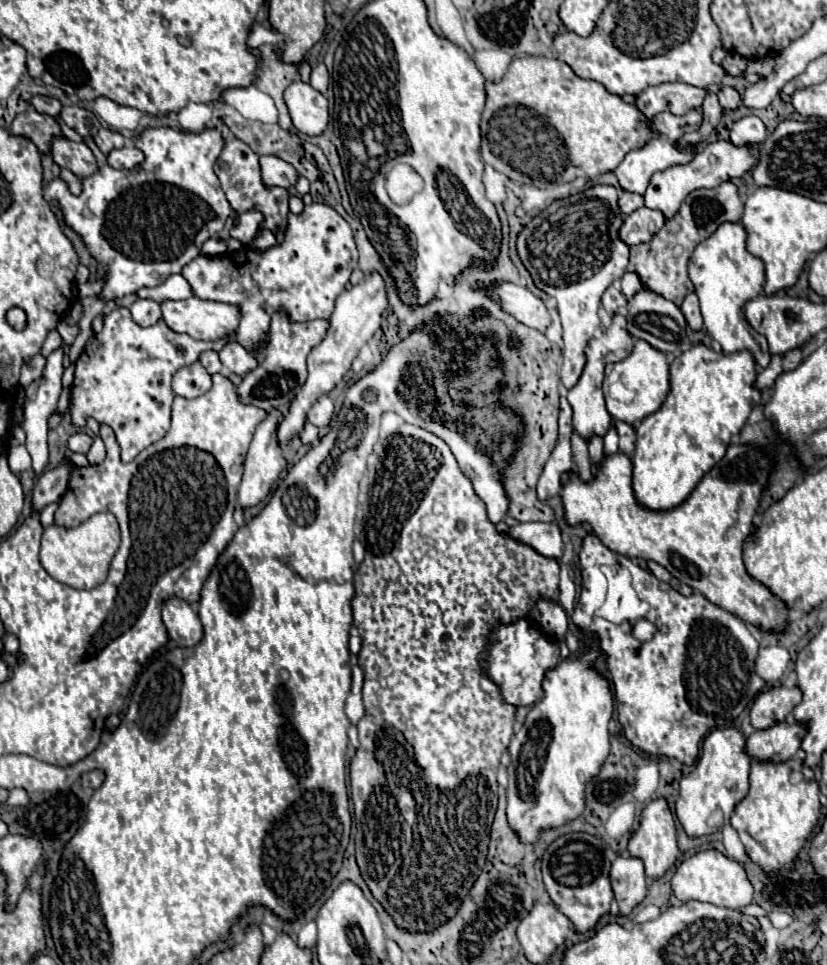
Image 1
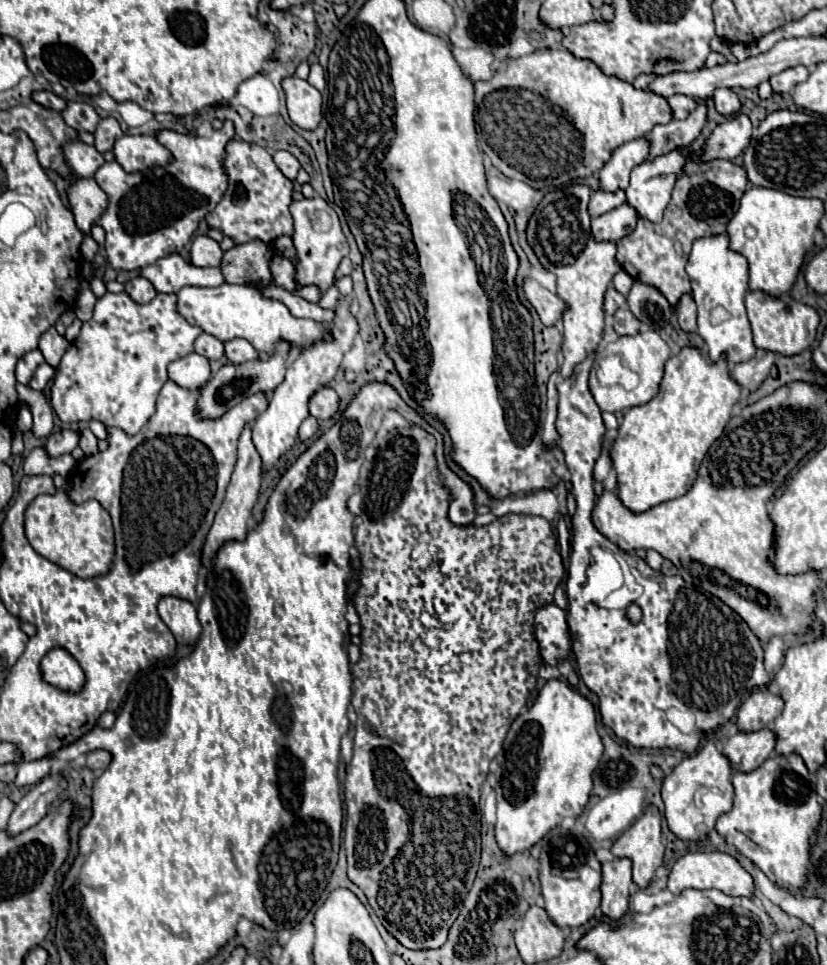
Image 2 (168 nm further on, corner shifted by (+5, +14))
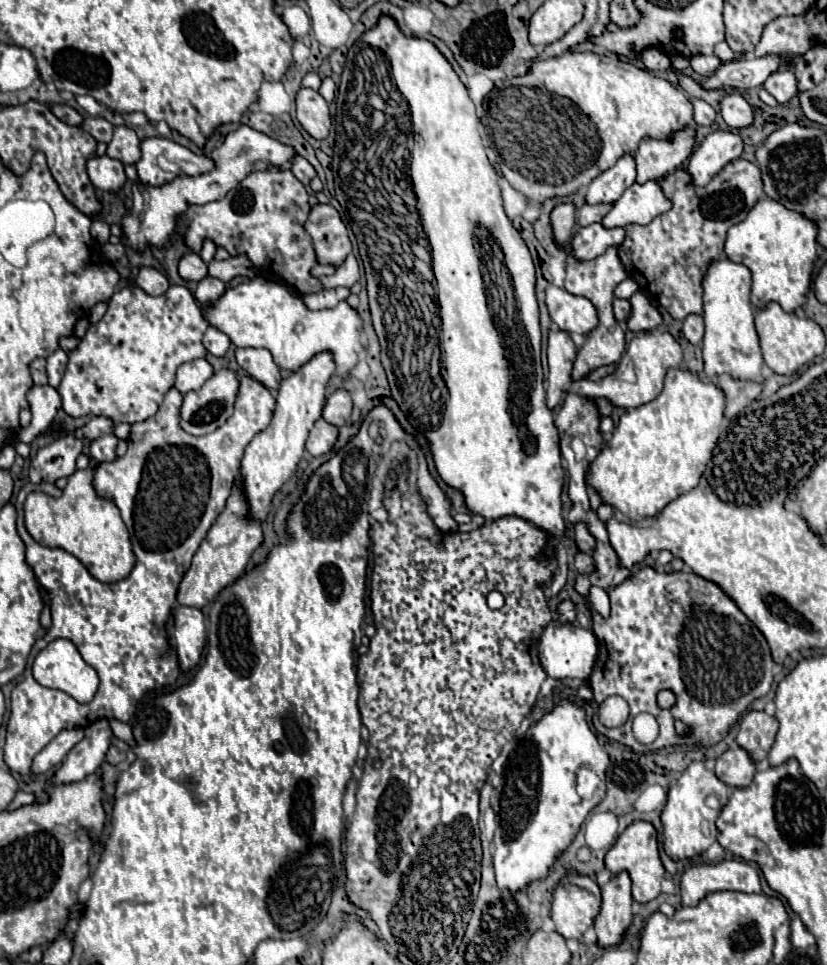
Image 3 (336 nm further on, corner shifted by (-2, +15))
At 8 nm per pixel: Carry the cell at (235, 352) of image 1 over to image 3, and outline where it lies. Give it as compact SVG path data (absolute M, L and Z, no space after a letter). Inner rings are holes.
M239 348L237 350L237 364L257 382L261 382L269 390L277 390L281 382L279 366L273 362L271 352L263 348Z

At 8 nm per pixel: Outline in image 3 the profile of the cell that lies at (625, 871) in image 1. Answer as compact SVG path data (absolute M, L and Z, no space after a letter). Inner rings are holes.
M627 872L613 876L609 884L601 890L603 902L601 912L595 918L595 932L597 932L597 946L607 948L615 946L623 940L627 928L631 926L633 912L633 896L631 896L631 878Z

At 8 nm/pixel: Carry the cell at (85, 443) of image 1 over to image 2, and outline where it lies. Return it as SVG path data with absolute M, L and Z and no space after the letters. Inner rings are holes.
M86 427L86 429L80 429L78 433L80 433L80 447L84 449L84 453L86 453L86 455L98 453L98 447L96 447L98 439L94 437L94 433L92 433L88 427Z

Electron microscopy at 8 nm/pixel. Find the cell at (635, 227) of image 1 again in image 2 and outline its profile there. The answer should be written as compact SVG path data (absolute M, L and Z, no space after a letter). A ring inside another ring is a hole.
M628 203L592 219L592 235L598 241L618 241L622 237L626 237L628 233L632 233L632 229L636 229L636 221L638 221L638 213L636 209L632 209Z

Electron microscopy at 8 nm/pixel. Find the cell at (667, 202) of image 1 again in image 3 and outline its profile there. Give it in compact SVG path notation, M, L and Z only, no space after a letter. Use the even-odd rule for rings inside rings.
M657 180L633 184L623 196L613 202L611 212L603 216L603 228L625 228L627 224L649 224L655 216L667 212L671 202L661 192Z

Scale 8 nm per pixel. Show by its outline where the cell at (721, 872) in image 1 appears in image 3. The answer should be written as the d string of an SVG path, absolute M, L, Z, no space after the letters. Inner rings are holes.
M727 858L719 864L691 866L681 878L683 906L695 906L707 894L717 890L739 890L759 894L761 892L759 874L745 860Z

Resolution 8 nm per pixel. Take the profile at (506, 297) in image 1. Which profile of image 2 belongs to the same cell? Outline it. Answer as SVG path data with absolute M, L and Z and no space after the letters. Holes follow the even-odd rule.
M530 277L524 279L524 293L526 293L526 299L532 303L532 307L536 309L536 313L544 325L554 325L562 317L564 301L558 295L546 291L534 279L530 279Z

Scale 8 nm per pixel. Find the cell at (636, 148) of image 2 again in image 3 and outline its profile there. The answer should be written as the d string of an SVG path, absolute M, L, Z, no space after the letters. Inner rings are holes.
M625 154L615 166L601 172L585 192L587 204L611 204L635 182L635 160Z

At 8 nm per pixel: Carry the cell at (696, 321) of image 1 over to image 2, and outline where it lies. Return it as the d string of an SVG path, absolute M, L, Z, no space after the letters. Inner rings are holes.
M686 293L680 299L676 313L678 313L678 323L684 331L696 331L696 303L692 301L690 293Z

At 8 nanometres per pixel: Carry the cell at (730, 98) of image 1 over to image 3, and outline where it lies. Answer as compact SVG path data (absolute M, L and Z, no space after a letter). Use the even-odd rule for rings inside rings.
M731 94L721 100L721 116L729 128L739 130L753 124L753 108L741 94Z

